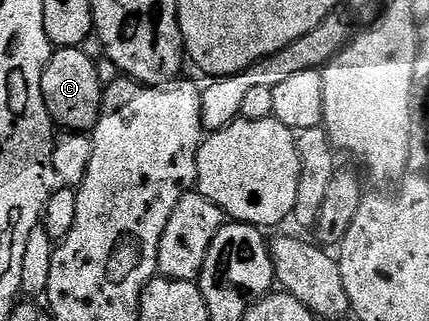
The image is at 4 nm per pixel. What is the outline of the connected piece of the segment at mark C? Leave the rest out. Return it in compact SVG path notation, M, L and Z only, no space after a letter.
M82 47L52 51L51 61L45 66L41 78L41 94L51 119L60 129L87 134L99 117L105 84L99 81L99 72L94 62L83 51Z

